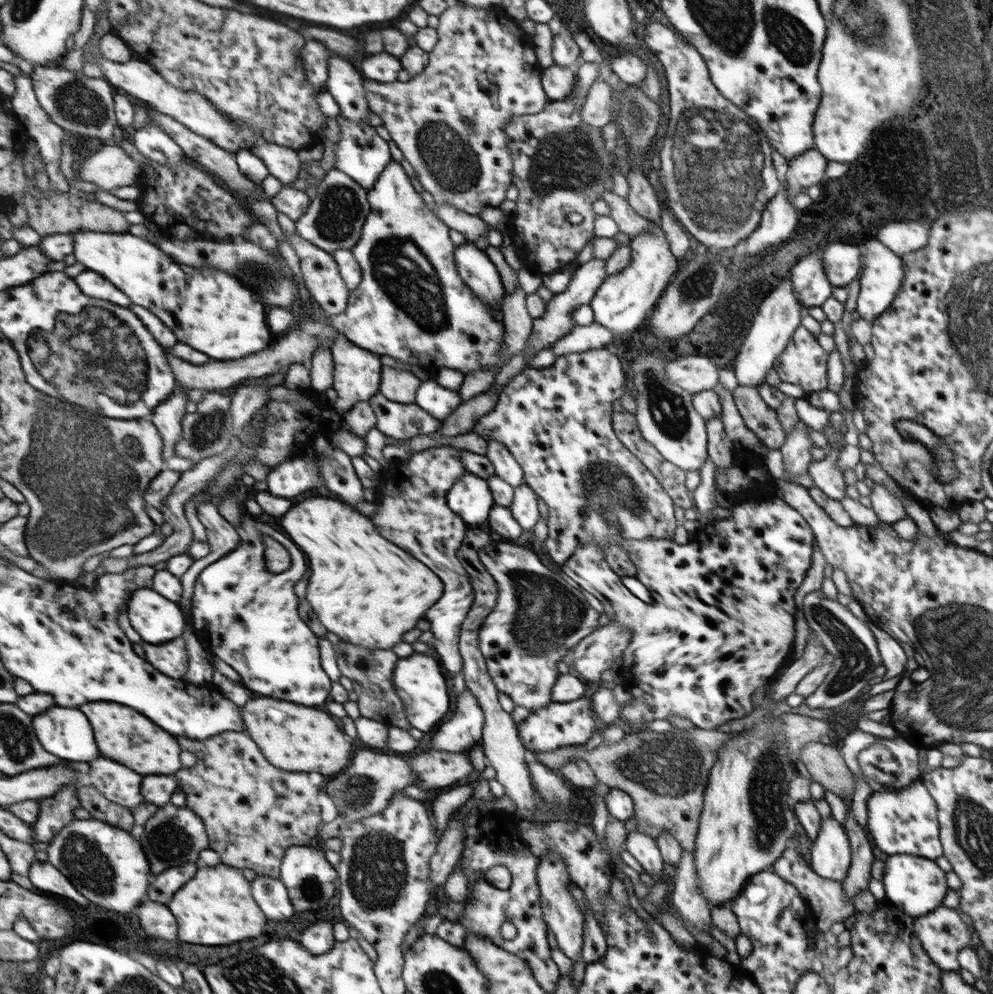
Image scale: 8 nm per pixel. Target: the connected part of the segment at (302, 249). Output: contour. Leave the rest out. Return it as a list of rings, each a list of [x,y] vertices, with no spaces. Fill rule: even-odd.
[[[297,232],[288,238],[288,244],[295,250],[300,260],[300,268],[306,289],[310,292],[312,301],[325,309],[331,316],[343,314],[349,305],[351,291],[341,277],[339,265],[333,254],[315,246],[312,242],[305,240]]]

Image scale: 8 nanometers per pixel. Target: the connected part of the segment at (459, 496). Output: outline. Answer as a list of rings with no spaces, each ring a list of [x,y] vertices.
[[[463,473],[448,491],[447,504],[465,525],[485,527],[495,500],[487,480]]]

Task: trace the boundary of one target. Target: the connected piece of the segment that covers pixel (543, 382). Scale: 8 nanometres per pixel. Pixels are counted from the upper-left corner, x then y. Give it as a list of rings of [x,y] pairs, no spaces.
[[[607,348],[562,354],[555,357],[551,366],[524,367],[501,387],[493,410],[480,416],[470,428],[485,441],[492,438],[504,444],[521,467],[523,482],[547,505],[547,538],[543,546],[549,558],[561,566],[579,545],[594,540],[609,569],[619,578],[634,576],[636,572],[630,553],[620,540],[671,538],[675,528],[671,498],[611,430],[611,402],[623,394],[625,382],[621,362]]]

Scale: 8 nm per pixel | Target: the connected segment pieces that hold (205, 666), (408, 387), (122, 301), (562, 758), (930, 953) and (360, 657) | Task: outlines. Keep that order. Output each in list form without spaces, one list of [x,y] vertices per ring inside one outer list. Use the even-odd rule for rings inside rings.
[[[187,628],[184,631],[184,637],[190,649],[190,670],[184,680],[196,685],[210,682],[213,680],[213,674],[215,674],[215,670],[213,670],[214,663],[209,662],[212,654],[204,649],[198,636]]]
[[[389,366],[382,368],[382,384],[379,387],[379,393],[387,401],[412,404],[417,386],[420,386],[419,380],[415,376],[411,376],[409,371]]]
[[[91,269],[81,273],[74,280],[81,288],[81,291],[89,297],[113,302],[115,305],[129,308],[133,304],[131,298],[117,288],[113,282],[110,282],[100,273],[94,272]]]
[[[696,727],[689,729],[687,733],[678,729],[668,732],[653,732],[645,729],[644,731],[630,731],[619,742],[611,745],[600,744],[593,750],[585,750],[584,746],[569,746],[548,752],[529,752],[537,758],[541,765],[555,772],[565,766],[571,758],[583,758],[599,783],[609,789],[615,788],[626,792],[632,798],[634,815],[631,820],[624,822],[624,827],[628,831],[638,830],[655,839],[658,838],[658,834],[668,832],[676,838],[682,850],[693,852],[697,845],[698,819],[702,810],[704,787],[708,782],[708,772],[719,754],[721,745],[727,740],[729,740],[729,733]]]
[[[935,908],[923,916],[914,917],[913,934],[919,940],[921,948],[931,962],[942,971],[957,971],[958,951],[968,948],[970,940],[969,926],[963,924],[954,909]],[[953,926],[958,930],[957,936],[944,932],[944,928]]]
[[[340,640],[333,649],[341,674],[352,681],[353,690],[358,698],[356,702],[359,714],[386,727],[409,730],[412,726],[407,722],[403,703],[392,685],[392,672],[398,656],[391,649],[363,648],[344,640]]]

